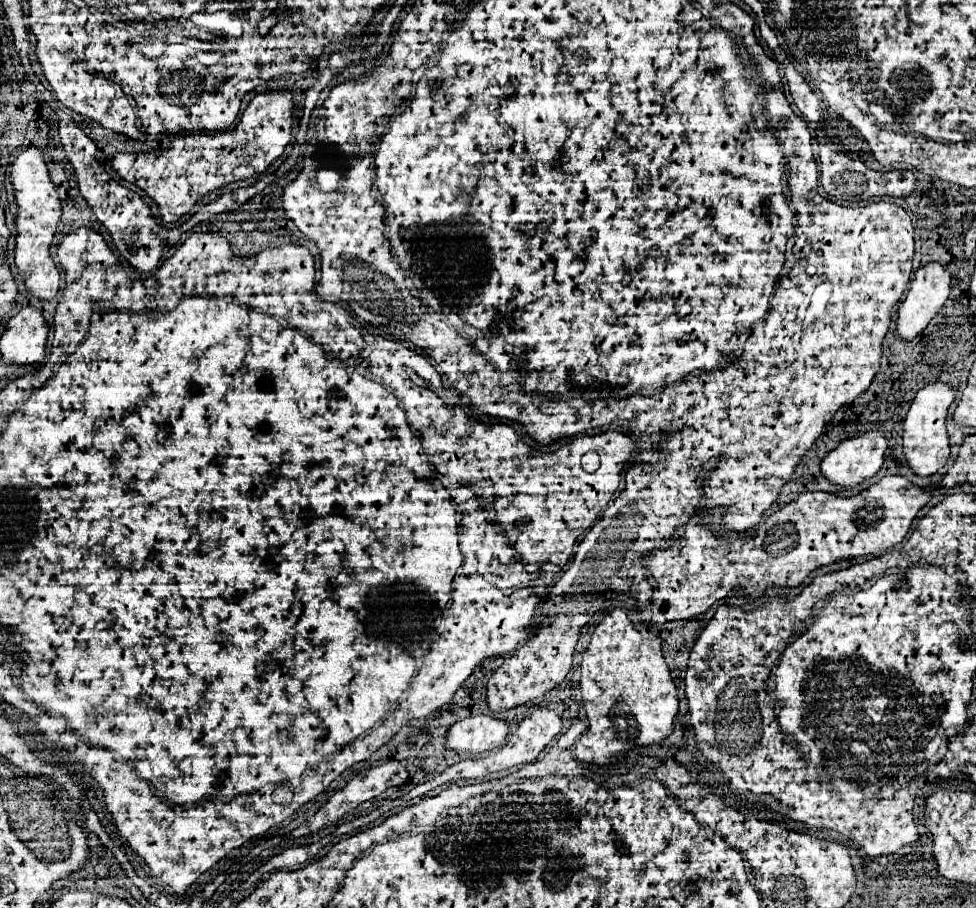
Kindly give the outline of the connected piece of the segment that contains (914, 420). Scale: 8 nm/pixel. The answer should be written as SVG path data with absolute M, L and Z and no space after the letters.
M940 380L930 382L924 388L920 388L916 392L916 398L912 400L908 416L904 420L904 454L906 454L910 468L918 476L930 476L938 472L950 456L946 416L948 416L948 408L952 402L954 402L954 396L950 396L950 384L940 382Z

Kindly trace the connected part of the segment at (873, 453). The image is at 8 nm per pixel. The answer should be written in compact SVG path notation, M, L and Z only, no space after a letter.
M874 424L870 430L862 432L860 436L854 436L850 440L842 440L832 452L828 452L822 460L822 474L842 486L842 488L852 488L856 484L860 484L862 480L874 476L880 468L882 468L882 462L884 462L884 454L888 450L888 438L882 430L882 424Z

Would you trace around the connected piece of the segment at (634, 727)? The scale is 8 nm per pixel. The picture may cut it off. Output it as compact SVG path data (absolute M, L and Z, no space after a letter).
M614 608L604 622L600 622L592 634L592 640L582 654L582 680L580 680L580 690L584 698L584 708L588 716L588 730L586 734L580 736L576 744L576 754L580 762L590 762L590 764L608 764L614 756L644 746L652 742L660 742L672 732L674 726L674 716L678 712L678 690L672 682L669 668L664 662L662 650L660 650L660 636L654 636L650 632L648 624L642 624L638 628L630 618L628 610L624 608Z

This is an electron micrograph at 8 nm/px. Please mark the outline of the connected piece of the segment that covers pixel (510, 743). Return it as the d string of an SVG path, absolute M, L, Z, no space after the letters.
M534 706L532 712L530 712L530 716L526 716L526 718L520 722L518 730L506 738L506 744L504 744L500 750L487 753L484 755L484 758L461 760L448 767L434 779L415 786L412 791L418 791L418 797L422 797L426 795L427 792L436 789L436 787L439 787L446 782L454 782L460 778L465 780L481 779L487 777L488 774L492 774L492 772L498 772L498 770L524 766L524 764L536 760L538 754L540 754L540 752L542 752L542 750L544 750L544 748L546 748L546 746L560 734L560 730L562 730L562 718L556 714L556 710L550 710L548 706Z

